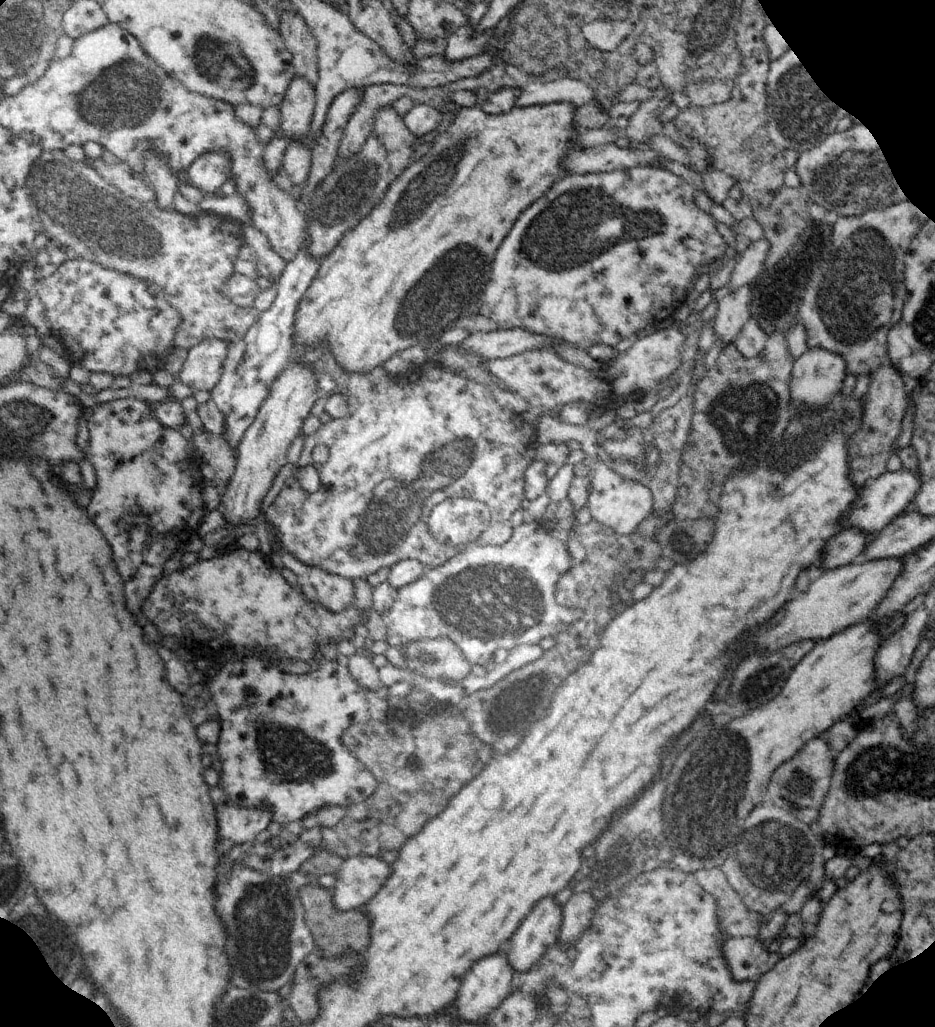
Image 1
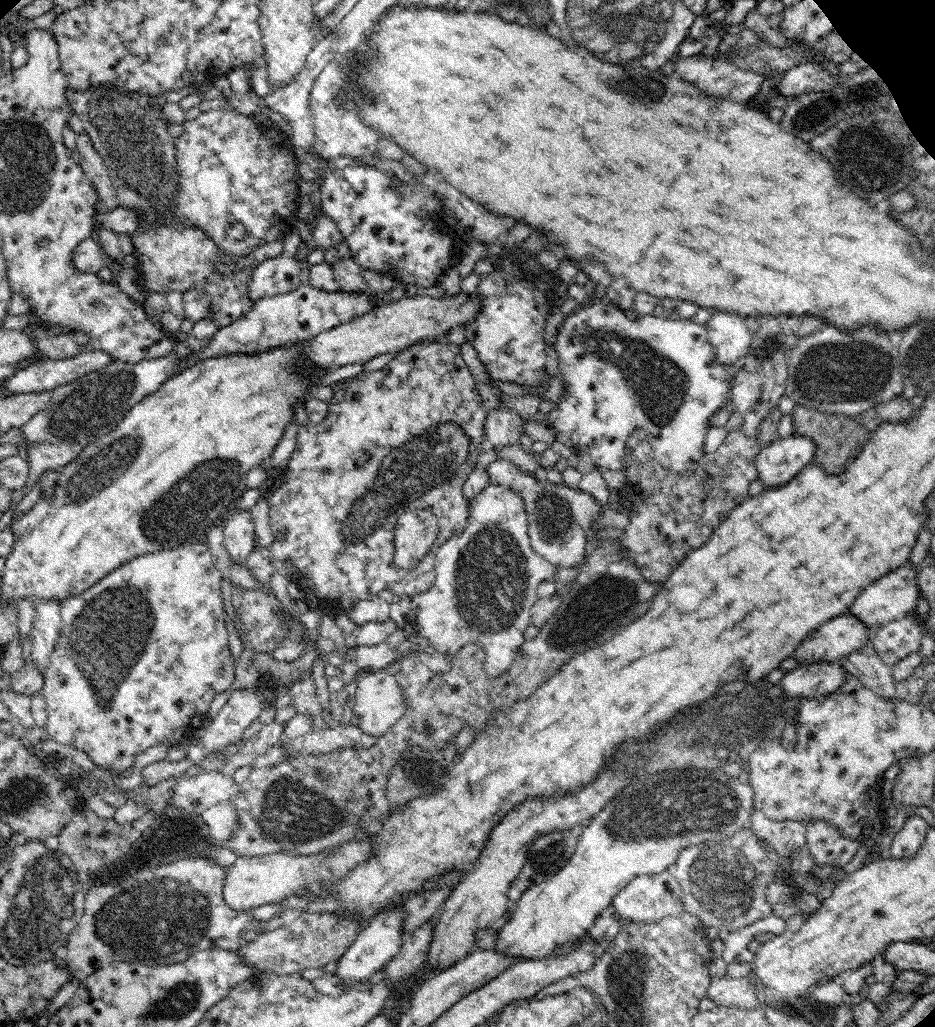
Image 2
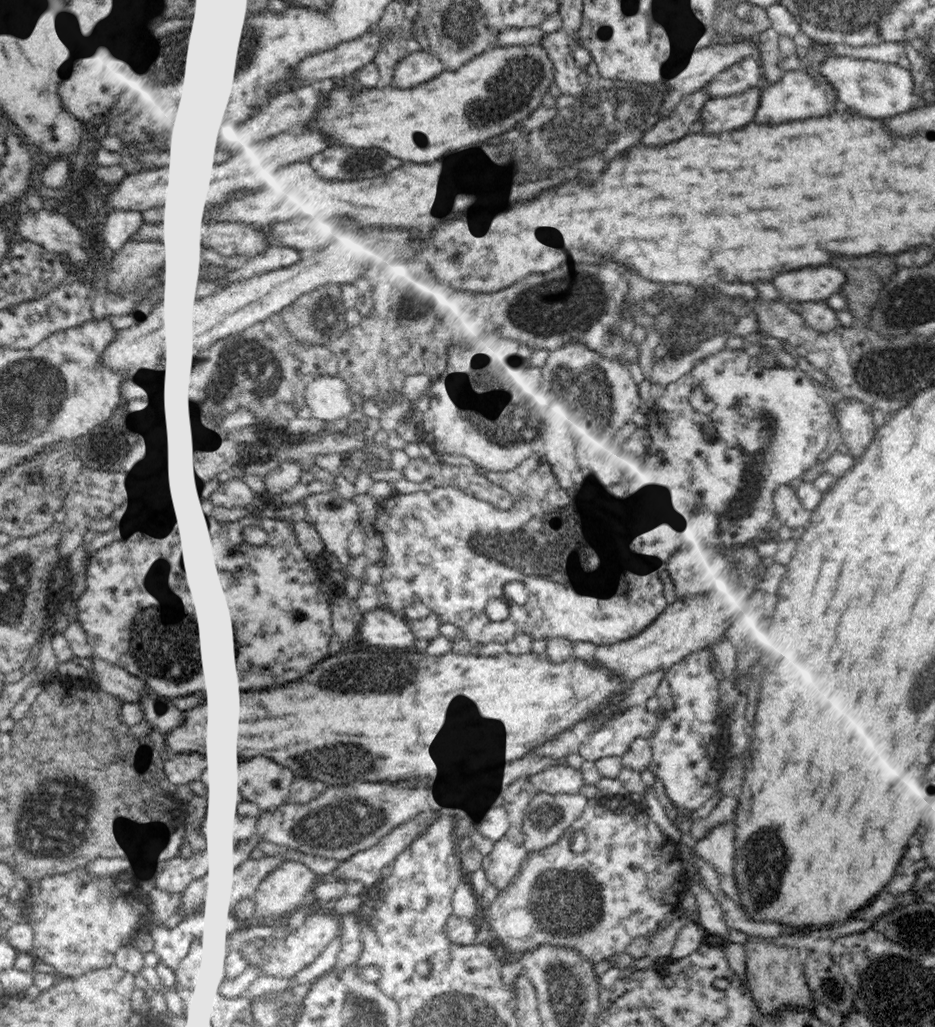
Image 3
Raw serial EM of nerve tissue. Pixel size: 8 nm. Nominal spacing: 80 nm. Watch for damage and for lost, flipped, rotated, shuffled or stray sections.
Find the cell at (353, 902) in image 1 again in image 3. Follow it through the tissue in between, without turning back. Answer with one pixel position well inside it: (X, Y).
(819, 283)

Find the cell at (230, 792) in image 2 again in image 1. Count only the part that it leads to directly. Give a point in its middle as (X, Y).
(732, 312)

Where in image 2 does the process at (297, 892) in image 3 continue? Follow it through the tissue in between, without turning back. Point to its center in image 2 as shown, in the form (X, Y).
(2, 410)

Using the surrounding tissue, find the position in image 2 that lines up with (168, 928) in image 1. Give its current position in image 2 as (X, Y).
(840, 283)

